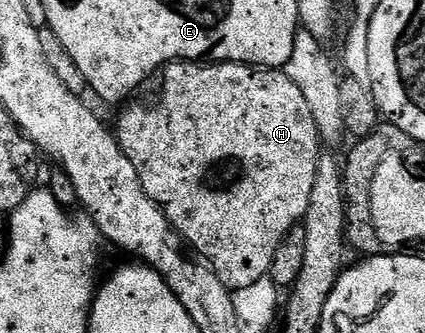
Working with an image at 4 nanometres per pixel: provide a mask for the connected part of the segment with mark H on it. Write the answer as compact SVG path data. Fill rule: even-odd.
M180 61L166 64L161 72L162 79L163 88L160 89L155 103L132 102L120 110L124 111L119 115L119 131L117 127L119 147L125 153L125 157L129 157L133 169L137 169L137 177L145 193L149 193L151 200L163 210L165 217L184 244L192 252L200 251L204 255L202 258L206 266L210 267L220 281L231 288L232 292L240 291L245 289L245 285L253 285L253 281L268 278L273 257L279 246L283 244L283 238L293 228L302 224L305 213L309 209L309 196L313 193L313 181L317 177L317 165L321 154L321 140L317 125L313 121L313 113L309 113L305 93L301 93L301 89L297 89L295 82L279 69L251 67L247 63Z

